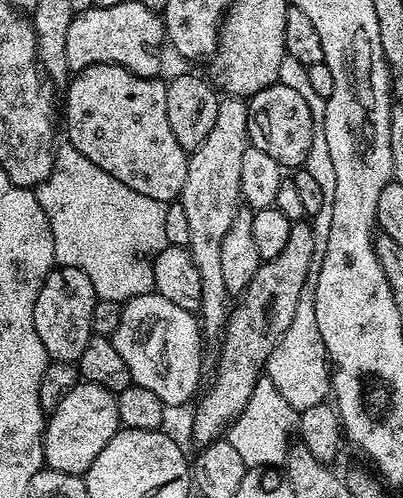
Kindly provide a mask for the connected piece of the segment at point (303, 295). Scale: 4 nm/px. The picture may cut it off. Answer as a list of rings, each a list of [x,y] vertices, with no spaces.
[[[322,191],[323,203],[318,212],[312,215],[311,226],[313,228],[313,244],[311,259],[308,260],[308,276],[300,288],[299,302],[296,304],[295,315],[288,324],[276,348],[269,354],[266,361],[265,375],[276,386],[276,390],[284,396],[287,404],[297,413],[302,413],[316,404],[327,401],[332,390],[332,371],[329,365],[327,350],[324,348],[323,336],[316,321],[316,283],[319,280],[320,271],[323,268],[325,253],[328,252],[329,229],[332,228],[332,204],[335,200],[335,192]]]

